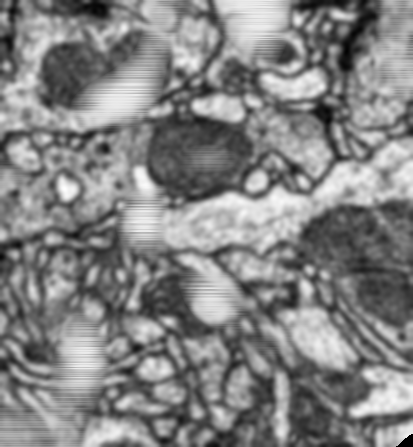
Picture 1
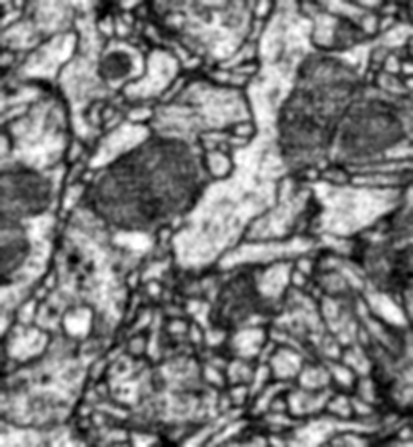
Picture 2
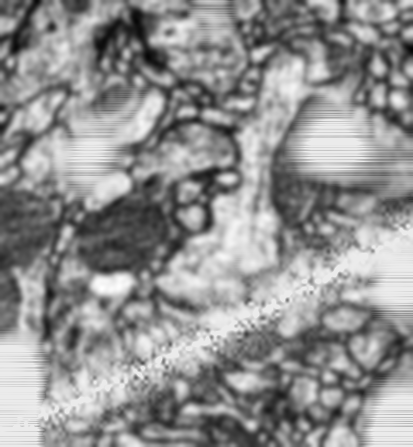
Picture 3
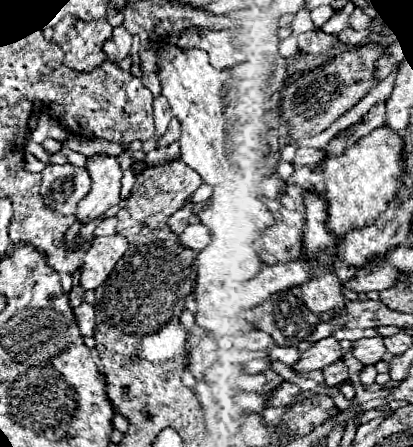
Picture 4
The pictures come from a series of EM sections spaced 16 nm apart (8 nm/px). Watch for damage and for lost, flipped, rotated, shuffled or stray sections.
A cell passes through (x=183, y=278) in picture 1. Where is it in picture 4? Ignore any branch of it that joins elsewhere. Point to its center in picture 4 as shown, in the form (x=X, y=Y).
(x=308, y=314)

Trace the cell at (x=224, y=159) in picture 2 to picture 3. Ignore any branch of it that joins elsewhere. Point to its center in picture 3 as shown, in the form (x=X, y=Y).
(x=194, y=217)

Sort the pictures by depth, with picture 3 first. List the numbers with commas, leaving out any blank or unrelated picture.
3, 4, 1, 2

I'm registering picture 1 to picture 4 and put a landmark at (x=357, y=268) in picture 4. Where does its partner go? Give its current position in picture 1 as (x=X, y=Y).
(x=259, y=337)

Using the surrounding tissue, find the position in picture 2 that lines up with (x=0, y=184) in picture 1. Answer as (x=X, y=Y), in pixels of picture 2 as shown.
(x=31, y=386)

